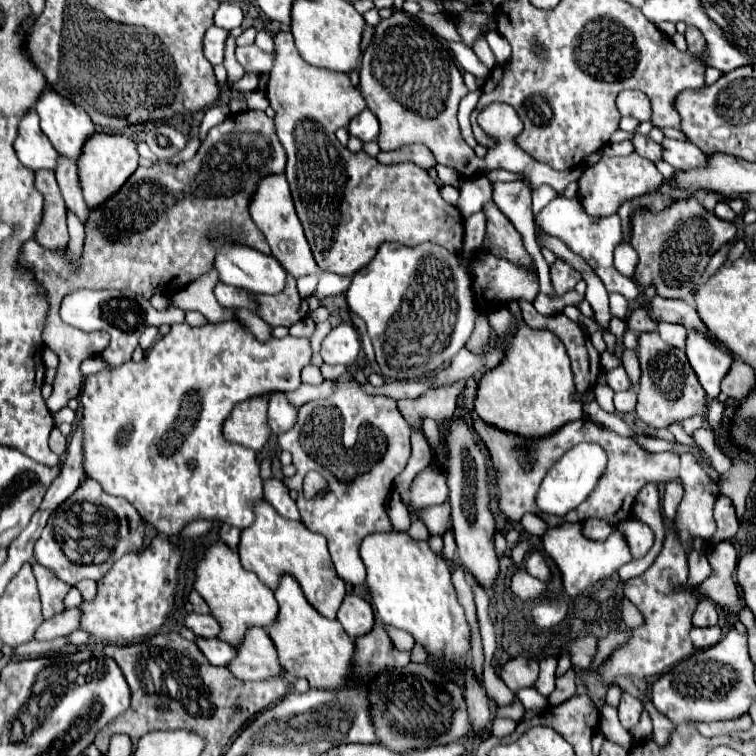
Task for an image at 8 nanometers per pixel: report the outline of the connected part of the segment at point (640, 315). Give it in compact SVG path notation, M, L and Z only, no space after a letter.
M642 308L634 310L628 317L629 329L635 332L657 332L657 320L651 320Z

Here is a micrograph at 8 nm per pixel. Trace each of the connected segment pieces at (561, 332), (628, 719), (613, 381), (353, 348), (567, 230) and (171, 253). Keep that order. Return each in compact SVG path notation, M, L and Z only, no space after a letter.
M519 302L523 320L533 330L549 330L553 332L567 348L567 356L571 358L571 370L575 374L575 386L579 394L585 394L591 390L591 386L597 382L601 364L599 364L599 352L593 348L589 336L581 330L579 324L569 320L565 314L555 316L541 316L533 308L531 302Z
M625 692L623 698L621 698L621 702L619 702L619 720L621 720L623 728L633 730L639 724L641 712L643 712L641 700L637 700L637 698L633 698L631 694Z
M623 366L605 372L605 376L607 376L607 384L609 384L615 392L619 392L619 390L629 390L629 378L627 378L627 372L625 372Z
M351 324L335 326L321 344L321 356L327 364L351 366L361 350L359 334Z
M559 194L539 214L535 214L535 226L537 226L537 230L541 230L545 234L561 238L575 254L583 256L587 260L587 264L603 280L607 292L619 292L619 294L625 296L627 302L633 302L641 294L641 290L637 288L637 284L631 278L621 276L615 270L615 266L613 266L613 250L621 242L621 224L619 224L617 214L603 216L601 220L593 218L593 216L587 216L585 210L581 208L579 200L569 200L563 194Z
M245 110L229 114L219 126L207 132L207 138L189 162L161 162L151 168L139 166L105 206L91 210L91 218L85 224L85 252L79 270L67 266L65 252L49 252L35 240L27 240L21 246L19 262L33 272L49 300L43 342L59 356L53 394L45 400L53 414L65 408L71 398L79 396L83 360L101 354L109 346L107 332L83 332L61 320L59 304L63 296L79 288L119 288L143 294L145 298L151 298L155 292L171 296L212 269L215 252L205 240L207 232L215 230L233 242L249 244L271 255L263 232L249 216L249 200L261 178L281 174L285 162L285 150L277 140L275 124L265 112Z

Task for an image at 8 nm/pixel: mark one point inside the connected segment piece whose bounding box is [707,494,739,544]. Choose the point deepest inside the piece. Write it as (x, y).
(727, 526)

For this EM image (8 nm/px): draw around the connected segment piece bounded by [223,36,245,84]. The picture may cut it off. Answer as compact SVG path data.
M229 36L227 40L227 52L225 52L225 68L227 68L227 82L237 82L239 78L245 76L245 70L239 66L239 62L235 60L235 40L233 36Z

